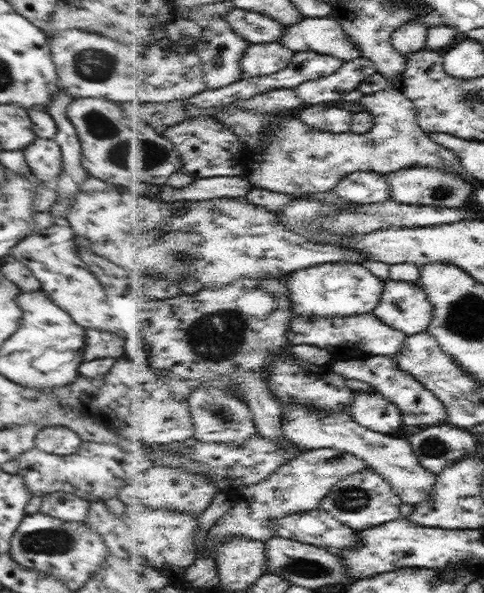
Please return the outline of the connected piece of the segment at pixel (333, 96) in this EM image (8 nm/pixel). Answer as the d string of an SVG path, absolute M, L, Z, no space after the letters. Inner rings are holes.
M362 56L352 62L345 62L344 67L334 75L306 81L296 91L300 99L304 99L305 107L328 104L360 90L362 83L378 72L376 62Z

